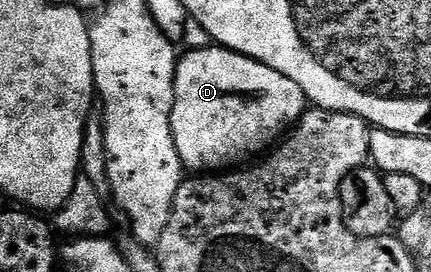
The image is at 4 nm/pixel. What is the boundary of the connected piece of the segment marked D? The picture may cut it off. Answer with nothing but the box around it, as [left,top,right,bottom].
[172,44,305,172]

